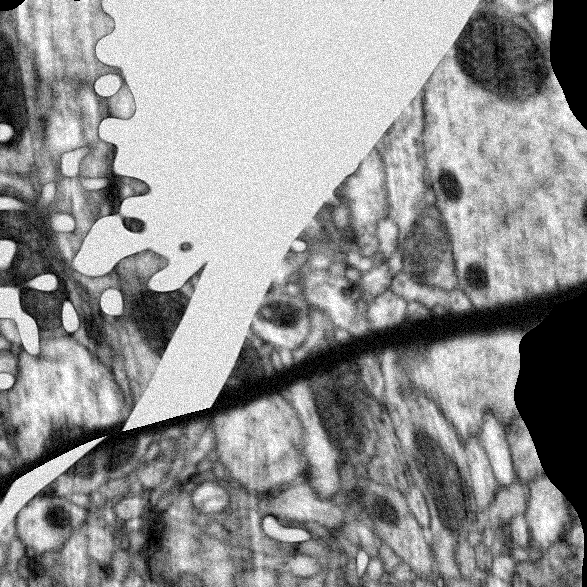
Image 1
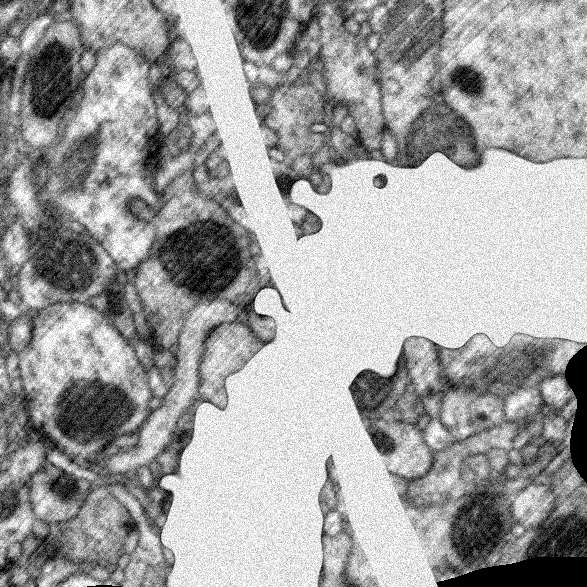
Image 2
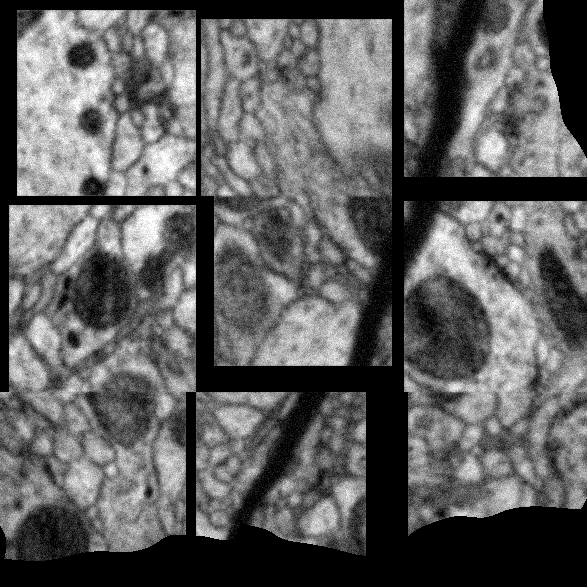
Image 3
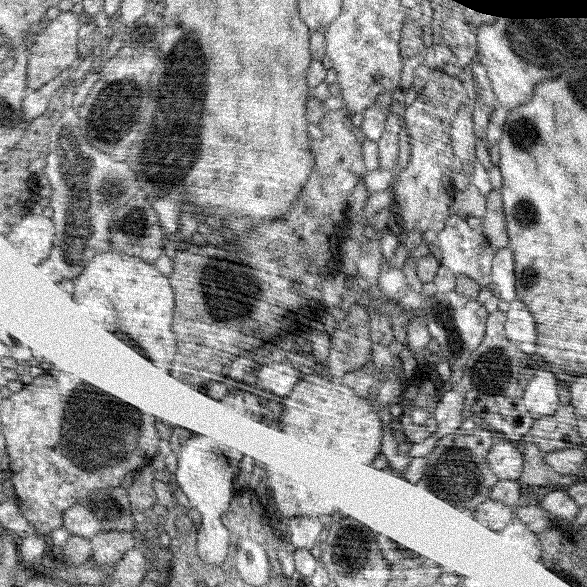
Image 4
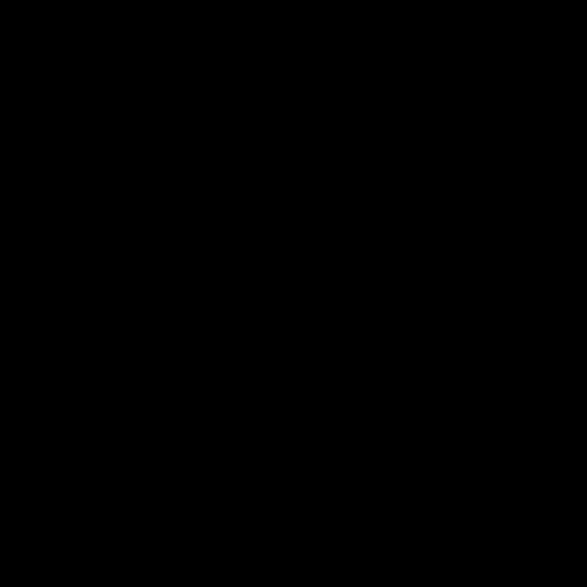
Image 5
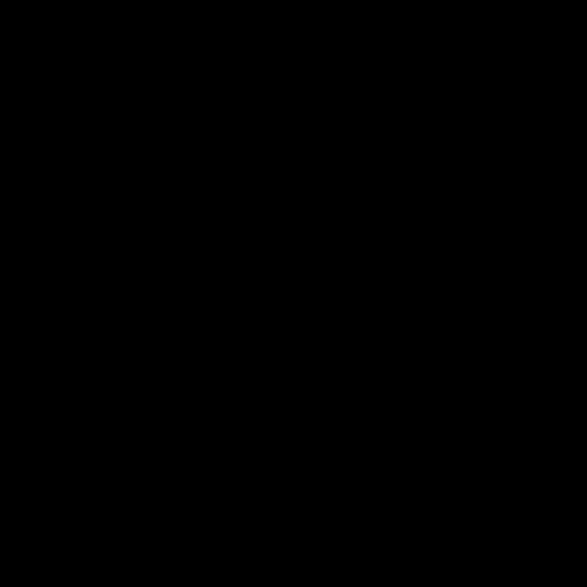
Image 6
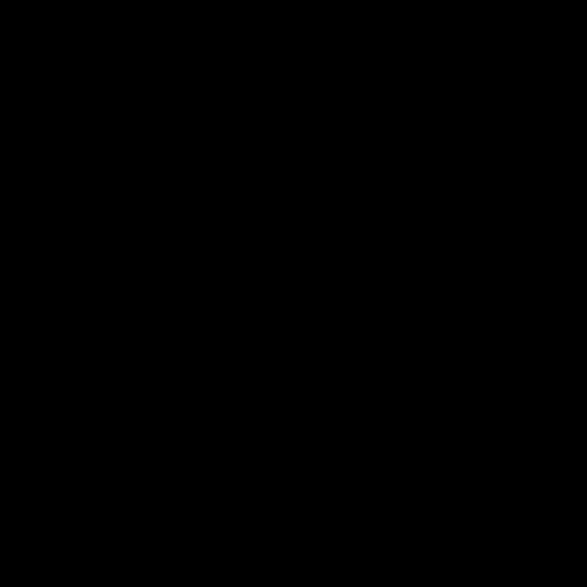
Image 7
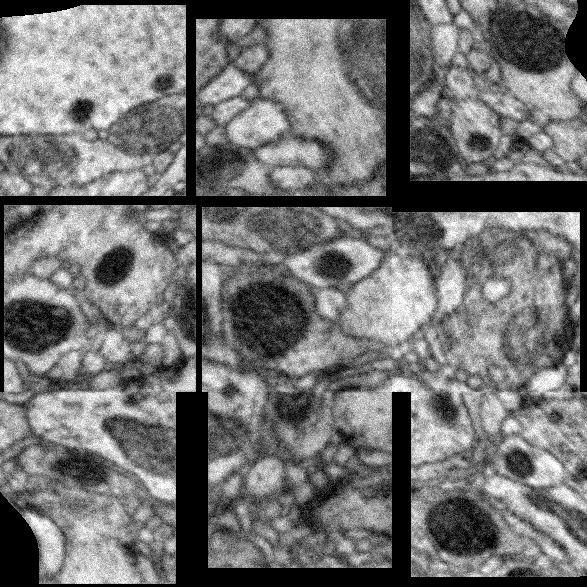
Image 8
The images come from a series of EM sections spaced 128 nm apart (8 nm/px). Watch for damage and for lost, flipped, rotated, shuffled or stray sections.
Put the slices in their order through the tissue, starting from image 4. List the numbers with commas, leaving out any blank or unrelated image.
4, 3, 1, 2, 8

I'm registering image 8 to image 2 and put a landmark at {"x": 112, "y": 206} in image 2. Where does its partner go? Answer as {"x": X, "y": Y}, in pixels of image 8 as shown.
{"x": 230, "y": 392}

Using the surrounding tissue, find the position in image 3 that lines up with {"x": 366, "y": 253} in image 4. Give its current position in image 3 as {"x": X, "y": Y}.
{"x": 249, "y": 194}

